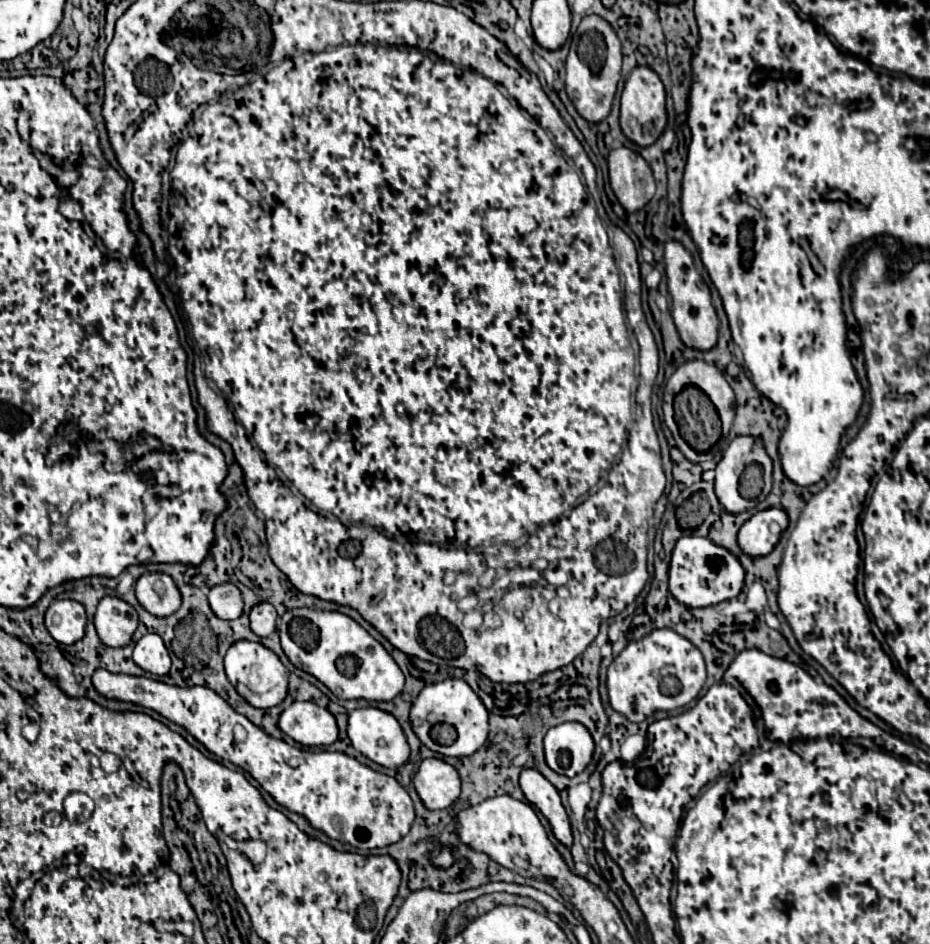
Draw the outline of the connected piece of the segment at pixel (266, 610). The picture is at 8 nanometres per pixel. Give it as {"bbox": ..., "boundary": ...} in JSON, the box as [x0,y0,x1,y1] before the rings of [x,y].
{"bbox":[250,602,276,638],"boundary":[[[262,602],[262,604],[256,604],[252,610],[250,610],[250,626],[252,626],[252,632],[260,638],[264,636],[270,636],[274,630],[276,630],[276,610],[272,604],[268,602]]]}

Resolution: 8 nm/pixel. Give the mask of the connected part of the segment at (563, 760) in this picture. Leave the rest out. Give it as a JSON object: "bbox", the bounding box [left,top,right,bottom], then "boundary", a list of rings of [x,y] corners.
{"bbox":[544,722,594,776],"boundary":[[[564,722],[544,736],[546,764],[564,776],[580,774],[594,754],[594,740],[580,722]]]}

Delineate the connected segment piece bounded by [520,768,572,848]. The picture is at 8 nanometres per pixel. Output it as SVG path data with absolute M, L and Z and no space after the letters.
M524 768L520 772L520 788L530 804L534 804L550 822L554 836L564 844L572 846L572 830L568 822L568 814L560 802L558 790L538 772L532 768Z

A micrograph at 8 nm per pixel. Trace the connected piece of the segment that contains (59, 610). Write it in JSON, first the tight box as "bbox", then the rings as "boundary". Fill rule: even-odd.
{"bbox":[46,600,86,644],"boundary":[[[54,600],[46,610],[46,628],[54,640],[74,644],[84,636],[86,612],[76,600]]]}

